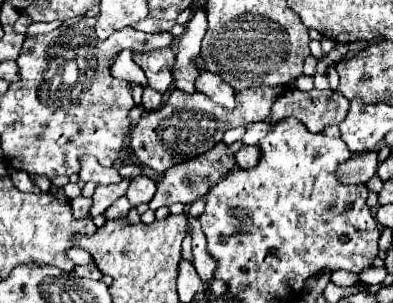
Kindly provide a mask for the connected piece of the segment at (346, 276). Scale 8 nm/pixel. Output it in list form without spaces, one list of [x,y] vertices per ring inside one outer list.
[[[333,271],[331,281],[339,287],[349,287],[349,285],[355,285],[359,281],[359,277],[355,273],[349,273],[349,271]]]

